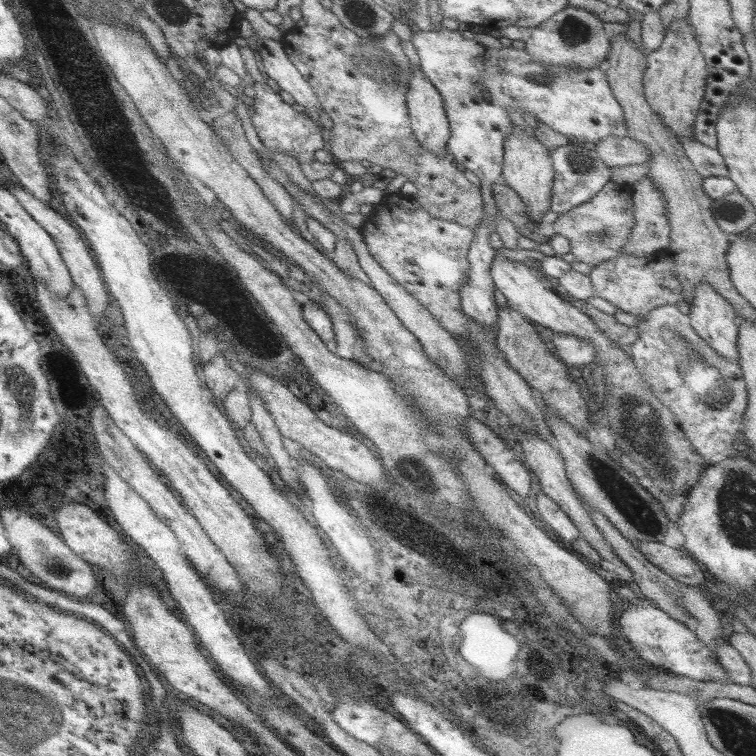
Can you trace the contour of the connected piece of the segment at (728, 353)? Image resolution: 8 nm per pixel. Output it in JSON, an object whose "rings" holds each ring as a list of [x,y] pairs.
{"rings":[[[699,284],[692,298],[690,317],[694,332],[722,358],[737,362],[740,317],[733,306],[716,290]]]}

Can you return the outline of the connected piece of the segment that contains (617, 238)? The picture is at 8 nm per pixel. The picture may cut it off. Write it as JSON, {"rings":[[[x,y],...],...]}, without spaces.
{"rings":[[[608,181],[589,202],[576,206],[554,221],[556,235],[564,235],[570,241],[571,252],[578,262],[596,266],[621,254],[622,245],[627,241],[633,227],[634,201],[623,191],[623,186]]]}

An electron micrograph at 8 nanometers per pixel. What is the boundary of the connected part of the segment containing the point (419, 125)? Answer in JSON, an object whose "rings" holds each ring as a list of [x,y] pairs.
{"rings":[[[413,64],[408,86],[407,109],[414,137],[426,151],[443,159],[450,128],[442,95]]]}

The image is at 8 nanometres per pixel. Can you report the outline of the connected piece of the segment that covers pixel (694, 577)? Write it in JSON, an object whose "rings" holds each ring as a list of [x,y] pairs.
{"rings":[[[665,541],[641,542],[635,545],[654,566],[676,582],[692,587],[707,584],[702,568],[686,552],[665,545]]]}

